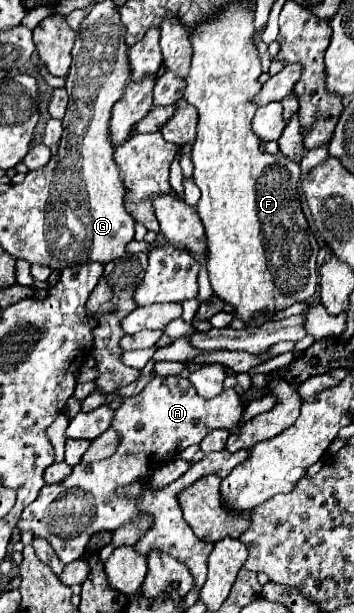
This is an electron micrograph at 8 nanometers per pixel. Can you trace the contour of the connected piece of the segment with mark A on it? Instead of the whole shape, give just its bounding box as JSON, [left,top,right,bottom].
[17,375,249,591]

